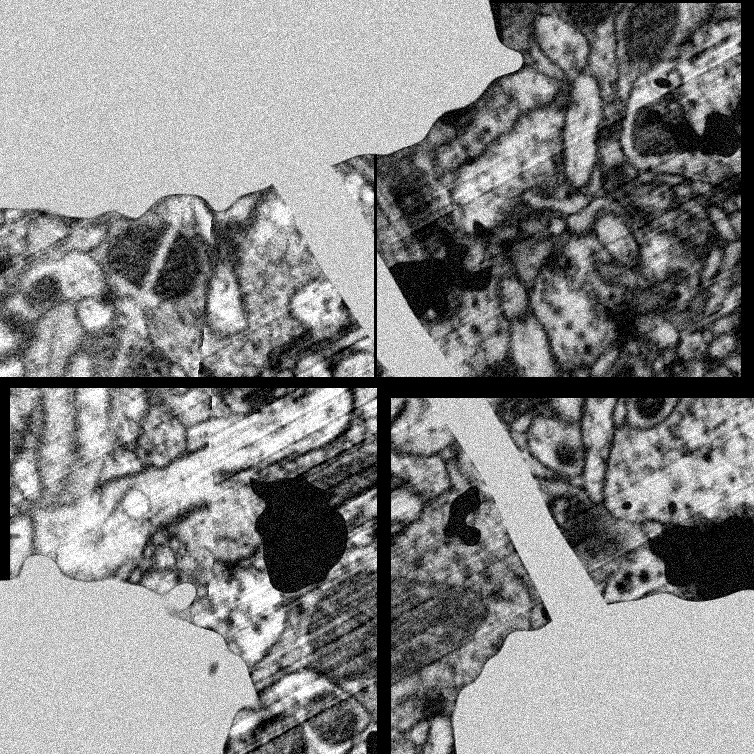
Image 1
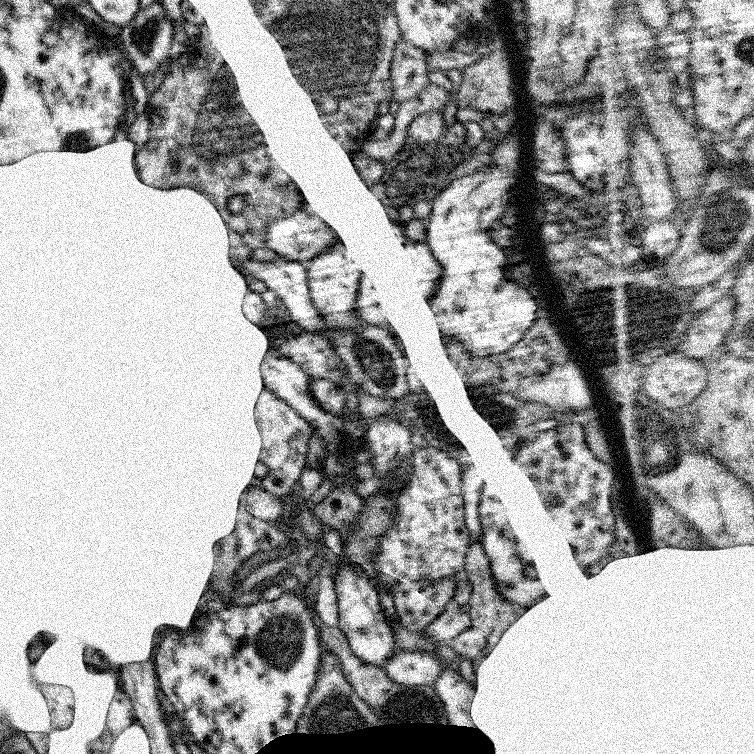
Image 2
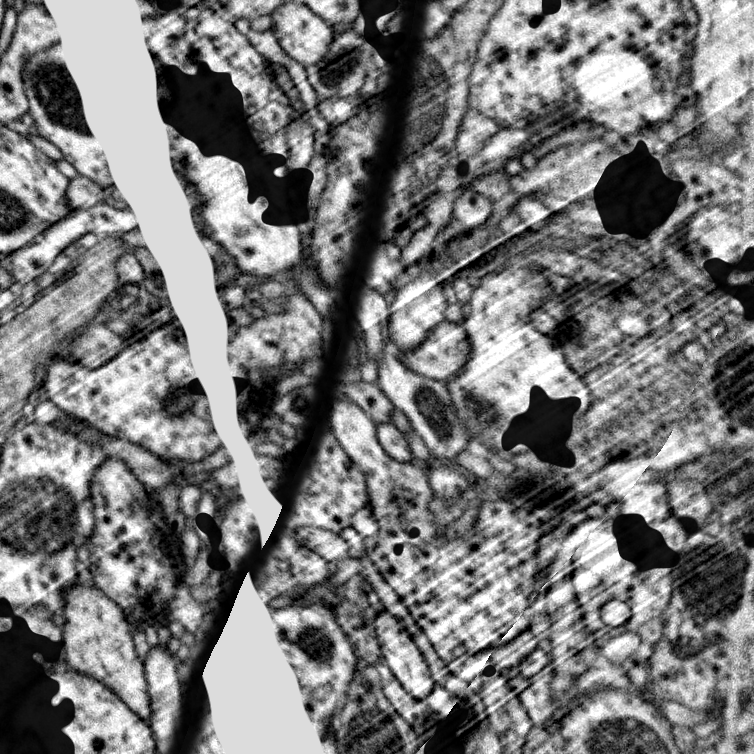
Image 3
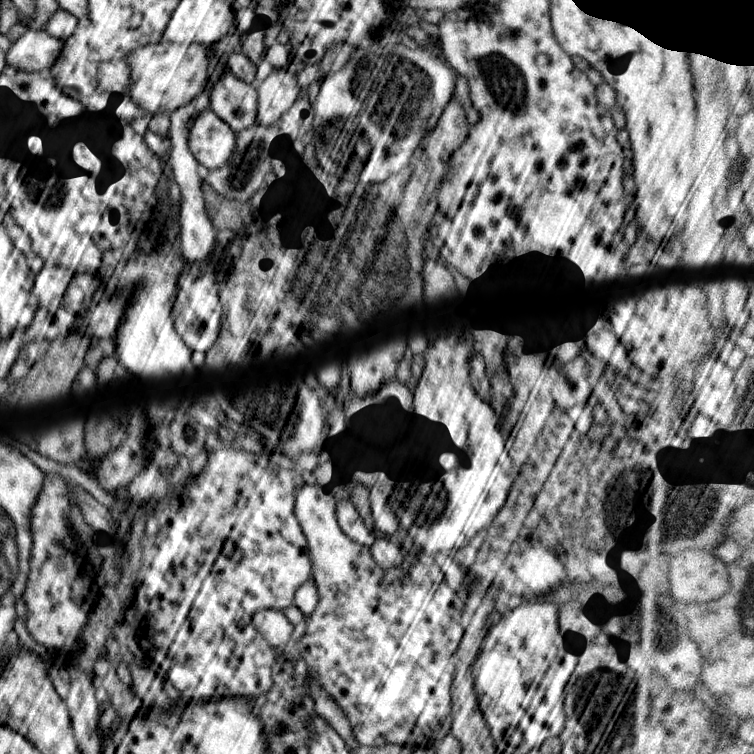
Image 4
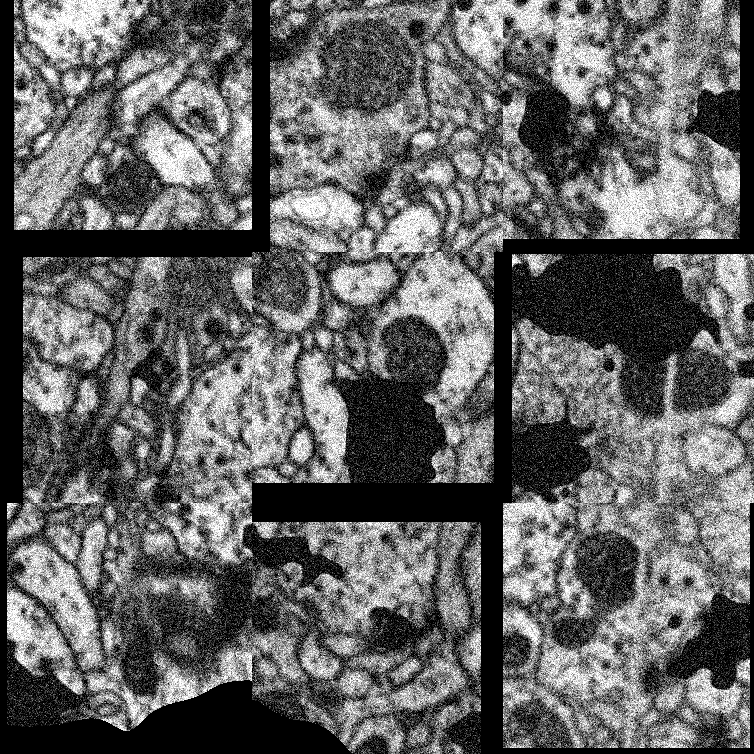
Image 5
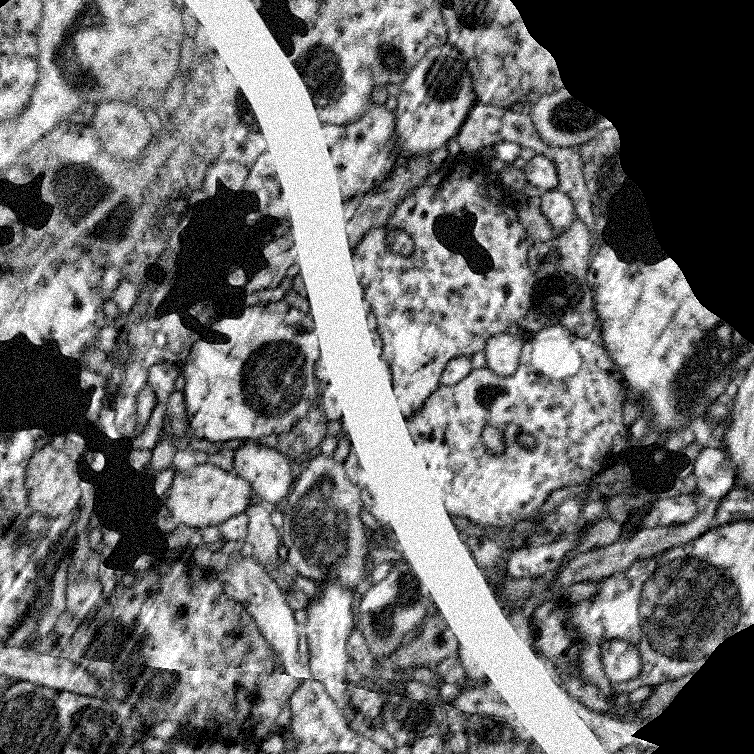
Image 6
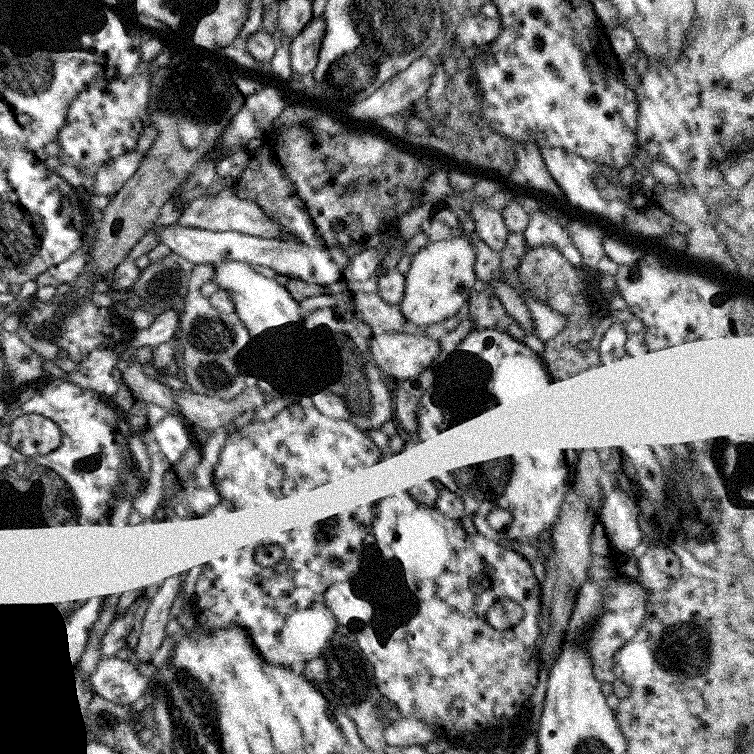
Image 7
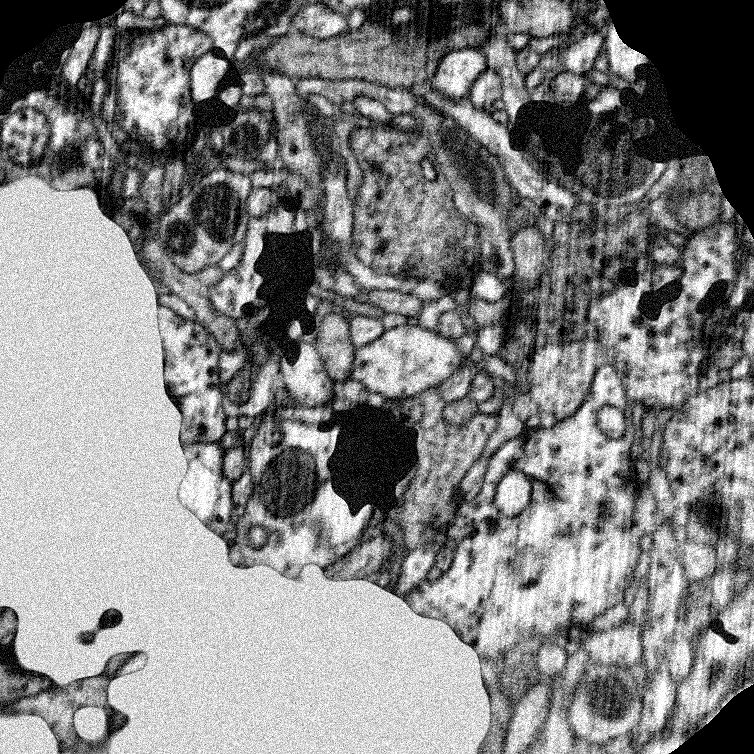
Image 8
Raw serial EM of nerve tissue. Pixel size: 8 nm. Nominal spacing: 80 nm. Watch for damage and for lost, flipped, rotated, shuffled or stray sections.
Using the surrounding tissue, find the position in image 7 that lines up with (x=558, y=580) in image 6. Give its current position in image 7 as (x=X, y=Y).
(x=141, y=444)

